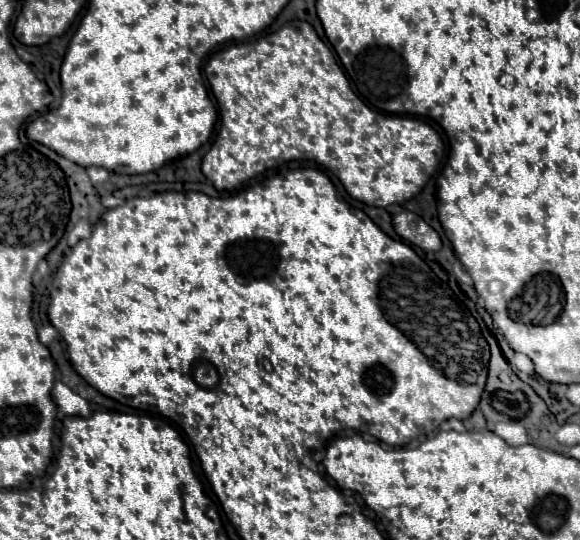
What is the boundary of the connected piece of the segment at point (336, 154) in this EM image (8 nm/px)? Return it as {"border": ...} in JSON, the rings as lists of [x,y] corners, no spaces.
{"border":[[[297,21],[297,27],[285,25],[267,37],[215,53],[205,65],[205,75],[219,105],[221,131],[203,157],[201,171],[219,191],[233,191],[257,173],[287,161],[313,161],[337,175],[353,199],[371,207],[387,207],[417,195],[445,153],[441,137],[427,123],[413,117],[375,113],[361,103],[333,53],[307,21]]]}

